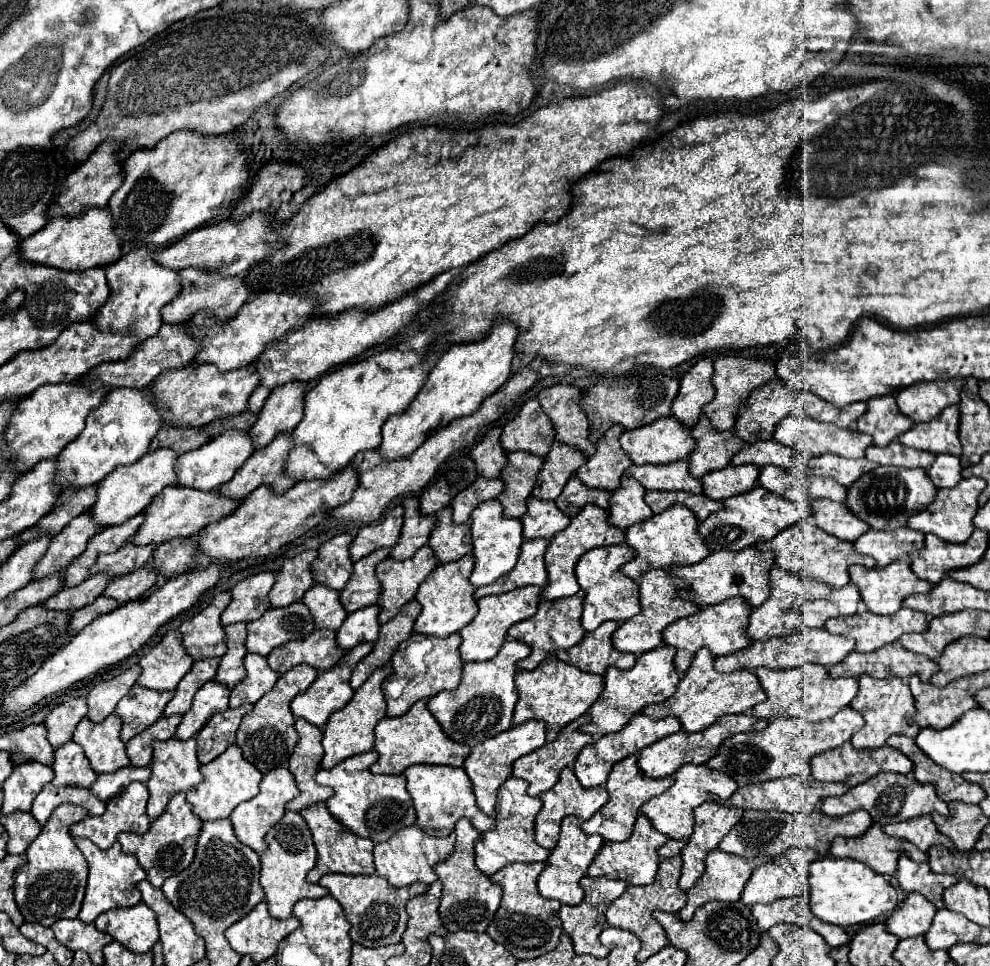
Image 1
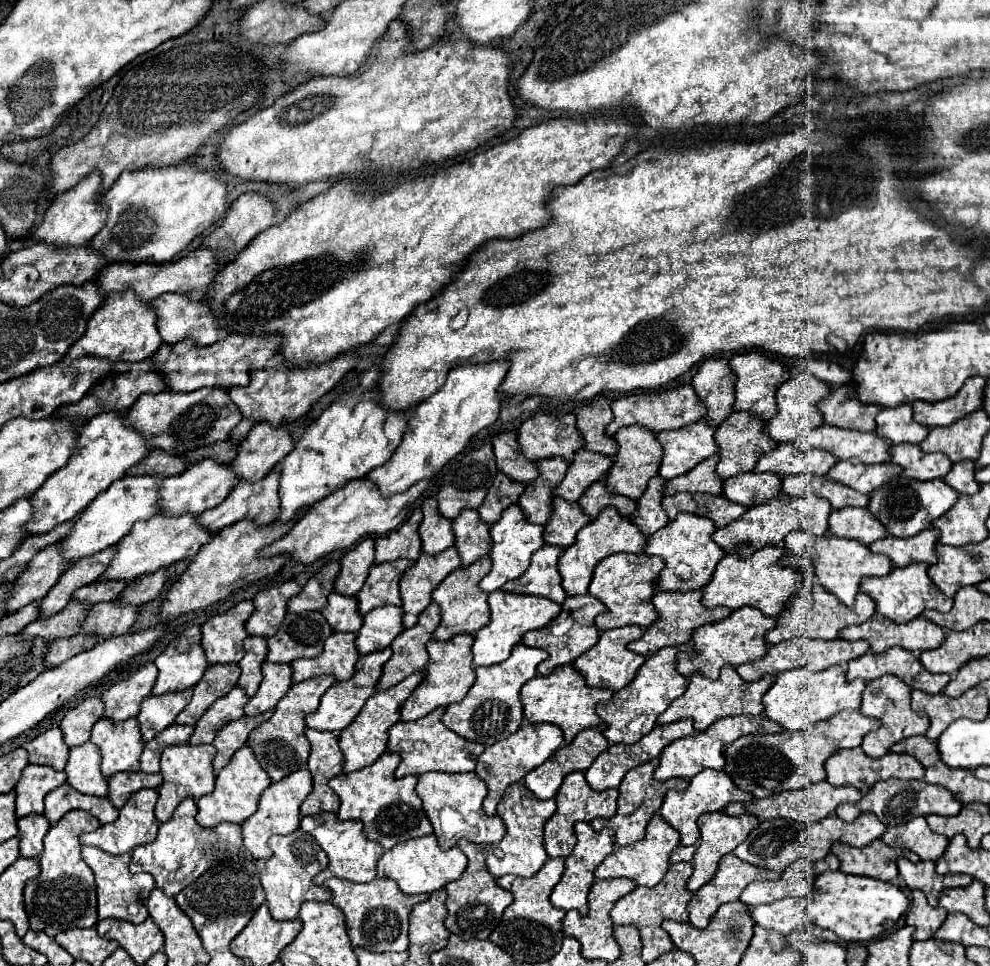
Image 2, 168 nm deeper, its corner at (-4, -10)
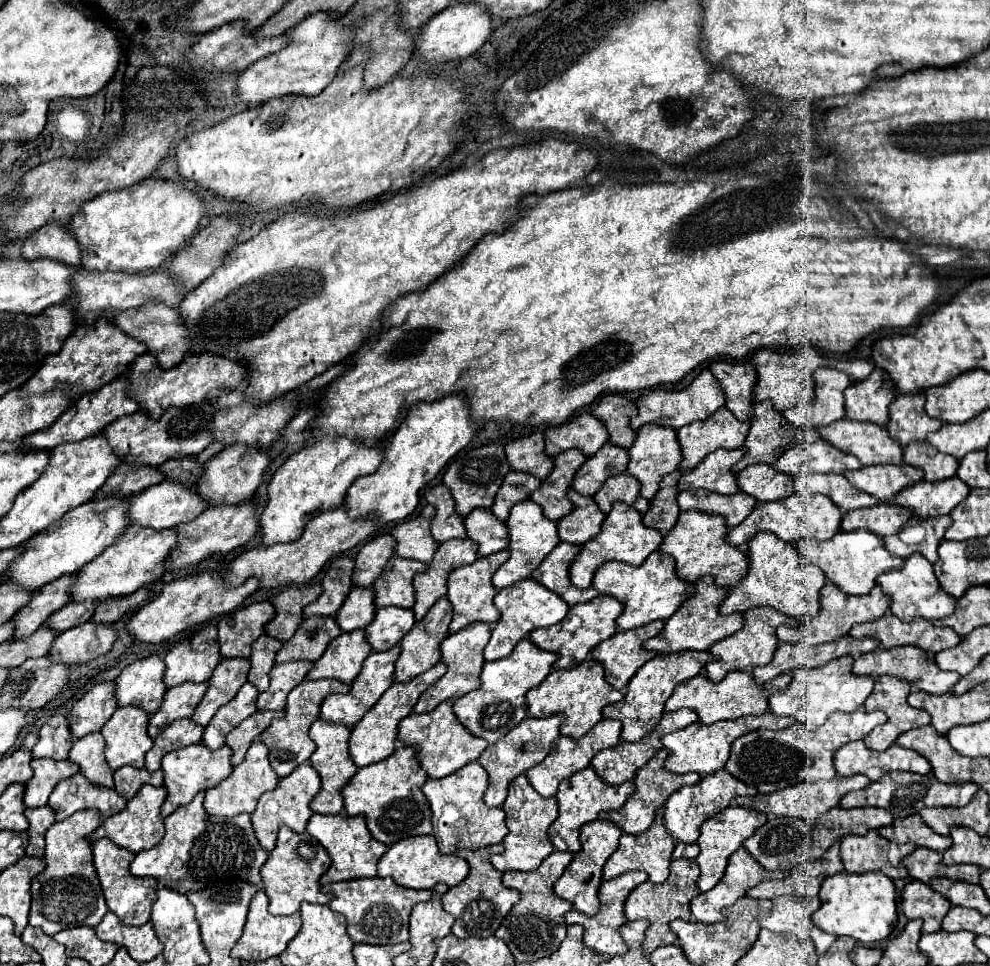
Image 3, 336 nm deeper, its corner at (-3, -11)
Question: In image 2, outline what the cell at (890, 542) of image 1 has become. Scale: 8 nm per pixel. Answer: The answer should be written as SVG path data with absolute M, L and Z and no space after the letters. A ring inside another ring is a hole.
M932 524L924 532L912 538L896 538L886 536L870 544L872 552L886 554L892 558L896 566L906 566L910 562L928 562L936 564L936 544L938 544L940 530Z

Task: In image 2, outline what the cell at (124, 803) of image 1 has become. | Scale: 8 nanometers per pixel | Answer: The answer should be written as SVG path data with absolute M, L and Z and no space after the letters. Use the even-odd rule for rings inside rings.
M144 788L144 790L134 792L130 796L130 800L126 802L126 806L120 810L120 816L116 818L116 822L102 824L98 830L88 832L88 834L84 832L80 836L80 842L84 846L102 848L108 854L126 854L126 852L132 852L132 848L136 848L136 846L142 846L142 844L148 844L148 842L156 840L156 834L158 834L158 820L154 816L156 800L158 800L158 790L156 788Z

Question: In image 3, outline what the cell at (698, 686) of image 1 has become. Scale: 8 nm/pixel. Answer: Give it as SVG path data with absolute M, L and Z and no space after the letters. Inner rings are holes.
M731 671L725 675L721 683L713 683L707 677L697 675L675 689L675 693L665 703L665 711L677 711L677 709L689 707L699 715L701 723L711 725L711 723L717 723L719 719L739 719L743 715L763 715L769 707L767 697L769 697L769 691L757 685L753 681L753 675L747 671Z

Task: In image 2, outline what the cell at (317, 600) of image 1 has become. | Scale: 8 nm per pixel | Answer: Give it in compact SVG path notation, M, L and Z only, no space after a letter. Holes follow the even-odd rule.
M332 592L328 596L328 606L322 610L324 618L334 632L358 632L362 626L362 616L358 612L356 596L342 596Z

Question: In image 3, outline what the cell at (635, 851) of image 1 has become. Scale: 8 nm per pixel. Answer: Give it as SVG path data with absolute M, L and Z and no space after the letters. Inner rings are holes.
M659 809L653 825L643 835L627 835L627 833L621 835L617 851L607 859L607 863L603 867L603 879L619 877L627 871L639 869L639 871L645 871L649 875L651 883L663 883L669 875L669 863L671 863L673 847L675 847L675 839L671 837L671 833L667 833L665 821L663 821L663 809Z

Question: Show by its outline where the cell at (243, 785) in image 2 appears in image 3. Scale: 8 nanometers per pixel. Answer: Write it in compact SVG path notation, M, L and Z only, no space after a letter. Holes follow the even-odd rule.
M259 739L253 741L247 755L245 755L245 761L241 765L233 767L231 775L227 779L223 779L217 787L205 791L205 803L203 803L205 811L215 817L235 817L241 813L253 813L259 797L265 791L273 791L279 783L279 777L271 769L267 755L269 755L269 749Z

